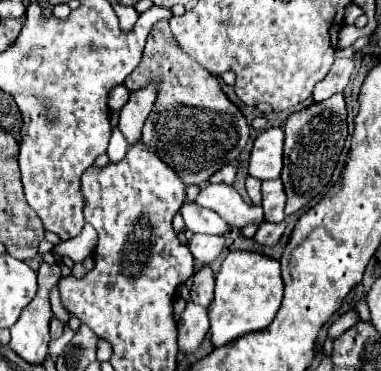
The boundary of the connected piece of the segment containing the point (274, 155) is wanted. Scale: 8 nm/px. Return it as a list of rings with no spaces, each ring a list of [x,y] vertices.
[[[267,129],[257,135],[249,159],[249,175],[261,181],[279,179],[283,167],[283,129]]]

